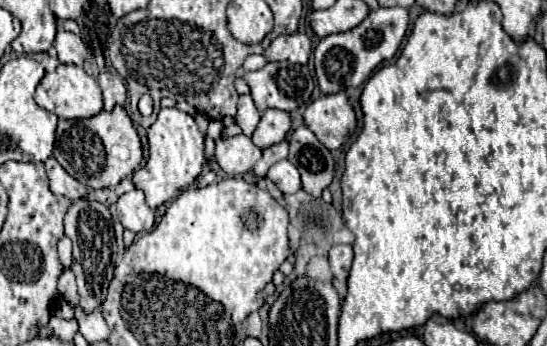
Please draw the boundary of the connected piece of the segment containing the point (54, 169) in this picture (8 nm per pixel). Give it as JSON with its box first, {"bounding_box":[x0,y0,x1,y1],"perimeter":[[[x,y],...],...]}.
{"bounding_box":[45,158,87,200],"perimeter":[[[49,158],[45,162],[45,168],[47,168],[51,192],[61,194],[69,200],[79,200],[79,198],[87,196],[87,186],[81,186],[81,182],[77,182],[73,176],[69,176],[55,158]]]}

